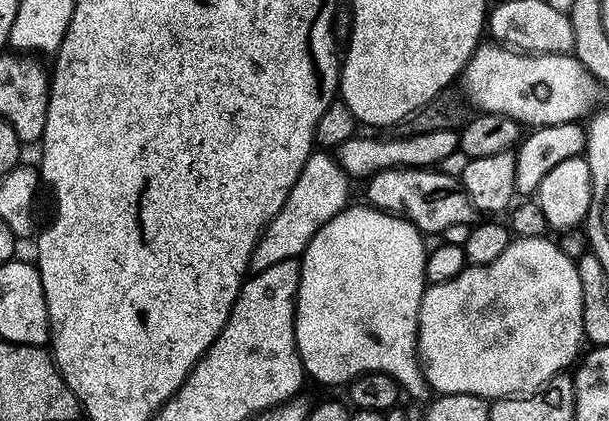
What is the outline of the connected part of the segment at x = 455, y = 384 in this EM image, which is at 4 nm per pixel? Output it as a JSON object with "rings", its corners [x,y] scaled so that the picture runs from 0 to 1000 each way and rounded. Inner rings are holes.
{"rings":[[[898,561],[847,563],[811,625],[796,629],[768,629],[755,651],[731,670],[704,675],[693,701],[690,722],[690,765],[683,789],[683,824],[686,831],[686,867],[698,895],[718,926],[718,936],[764,933],[796,948],[818,943],[857,943],[880,931],[913,886],[928,884],[954,846],[952,817],[961,817],[959,770],[956,767],[956,663],[949,663],[947,622],[920,594],[911,570],[898,572]]]}

